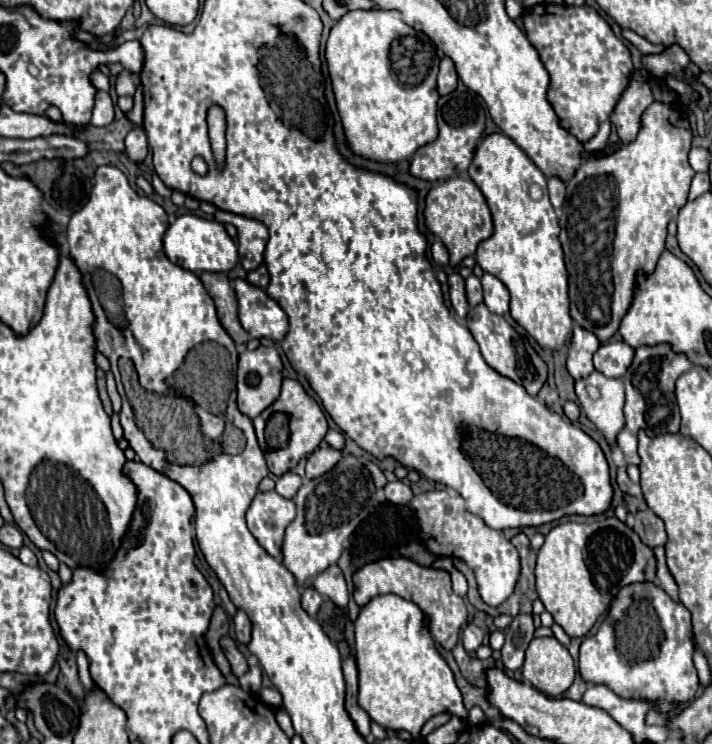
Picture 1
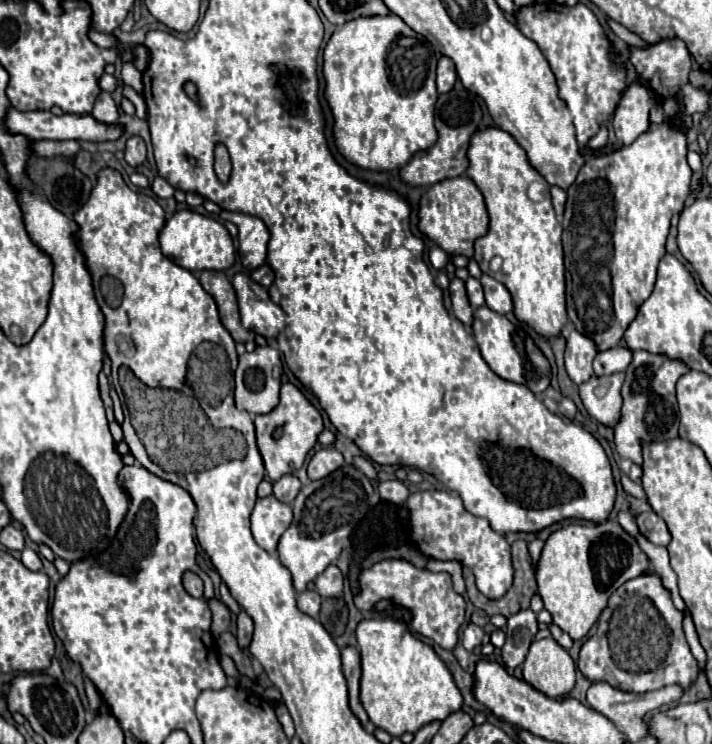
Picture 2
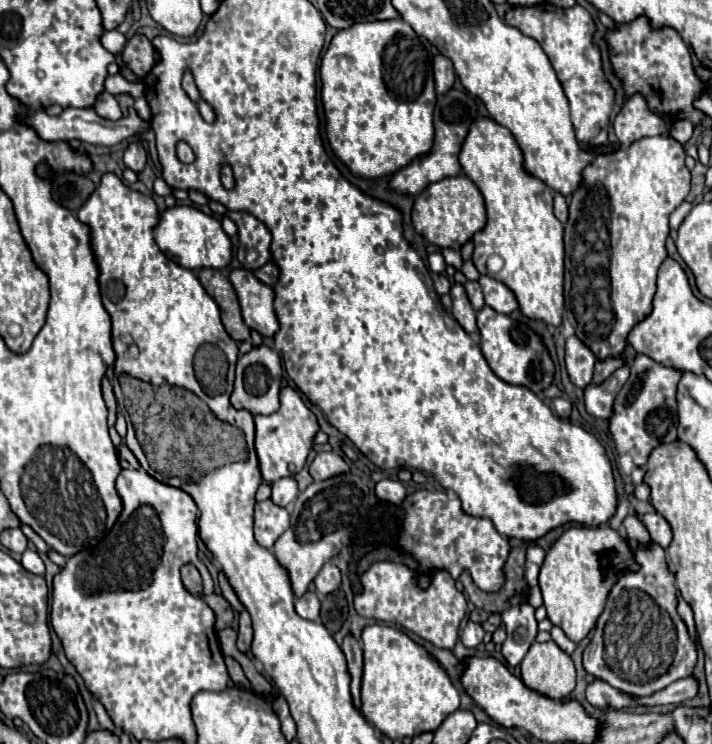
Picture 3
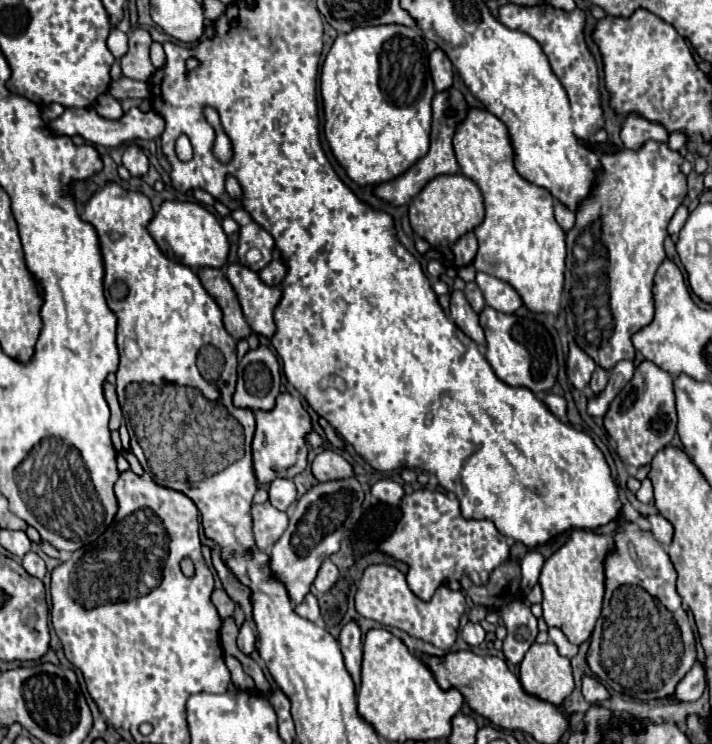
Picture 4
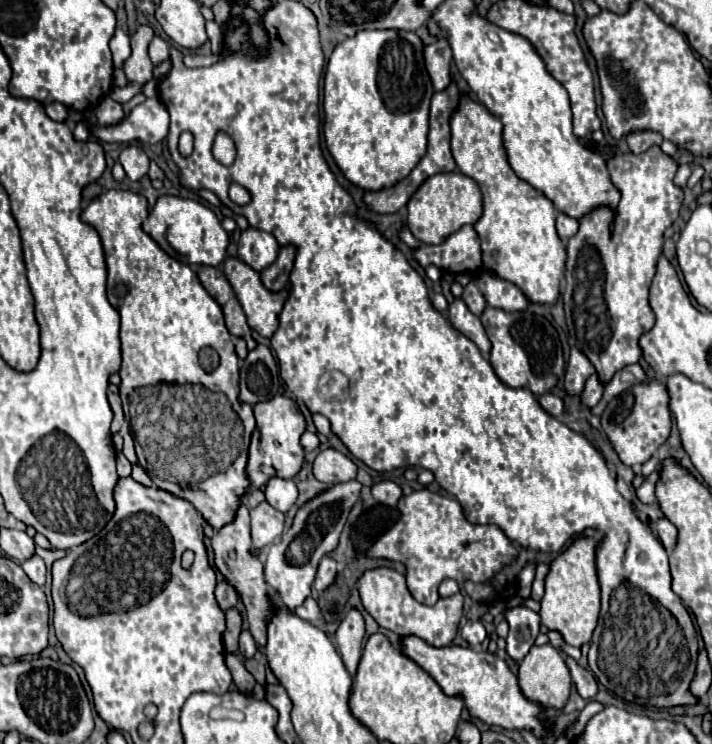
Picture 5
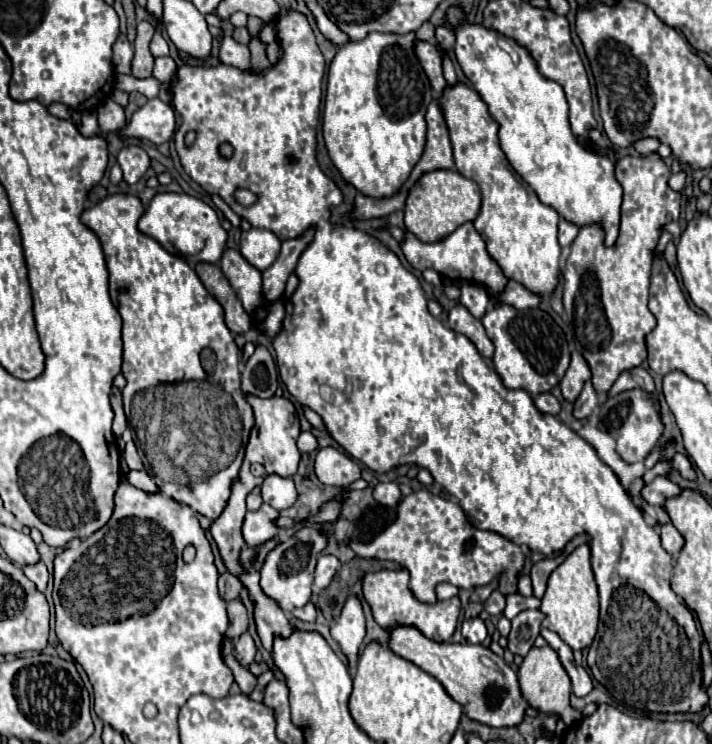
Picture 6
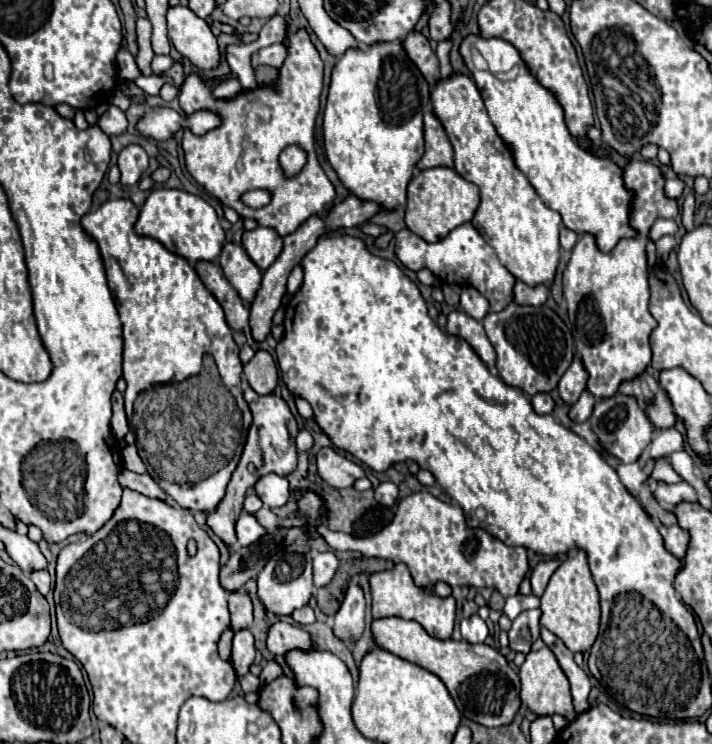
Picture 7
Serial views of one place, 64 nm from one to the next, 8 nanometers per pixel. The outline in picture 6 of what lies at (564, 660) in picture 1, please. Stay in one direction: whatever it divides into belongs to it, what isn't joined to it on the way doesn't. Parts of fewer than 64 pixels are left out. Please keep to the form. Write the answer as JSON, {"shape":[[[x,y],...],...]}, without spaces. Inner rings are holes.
{"shape":[[[546,644],[542,648],[532,648],[518,670],[518,678],[520,678],[520,690],[522,696],[528,700],[528,704],[540,712],[554,712],[560,714],[564,724],[574,726],[576,722],[582,720],[582,714],[578,710],[574,710],[570,706],[570,678],[568,672],[564,670],[558,654]]]}

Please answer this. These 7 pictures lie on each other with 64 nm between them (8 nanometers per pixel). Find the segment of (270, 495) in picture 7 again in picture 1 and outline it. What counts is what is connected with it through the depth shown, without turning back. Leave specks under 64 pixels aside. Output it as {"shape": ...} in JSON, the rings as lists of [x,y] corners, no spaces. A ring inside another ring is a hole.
{"shape":[[[286,472],[276,480],[276,492],[284,498],[294,498],[300,486],[302,486],[302,478],[294,472]]]}

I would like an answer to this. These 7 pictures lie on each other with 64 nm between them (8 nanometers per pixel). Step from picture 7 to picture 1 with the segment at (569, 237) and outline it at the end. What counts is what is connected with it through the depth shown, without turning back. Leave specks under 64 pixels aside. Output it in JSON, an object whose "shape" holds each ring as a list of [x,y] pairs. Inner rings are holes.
{"shape":[[[556,176],[548,178],[548,190],[550,190],[550,202],[554,208],[560,208],[564,202],[564,182]]]}

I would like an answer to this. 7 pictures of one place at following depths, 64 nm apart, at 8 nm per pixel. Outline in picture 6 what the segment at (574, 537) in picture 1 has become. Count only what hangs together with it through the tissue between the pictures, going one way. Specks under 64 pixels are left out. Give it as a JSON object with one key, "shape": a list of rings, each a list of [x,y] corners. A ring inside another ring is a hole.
{"shape":[[[582,544],[566,556],[548,578],[548,588],[542,598],[542,626],[556,632],[572,650],[582,650],[592,644],[598,628],[598,588],[590,564],[590,546]]]}

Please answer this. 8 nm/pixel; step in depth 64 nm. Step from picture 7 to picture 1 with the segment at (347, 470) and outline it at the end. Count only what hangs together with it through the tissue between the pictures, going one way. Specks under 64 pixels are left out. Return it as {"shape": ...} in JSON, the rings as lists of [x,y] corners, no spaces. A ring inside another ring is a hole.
{"shape":[[[320,446],[314,450],[306,460],[306,478],[318,478],[326,474],[330,468],[336,466],[336,462],[342,458],[342,454],[330,446]]]}

